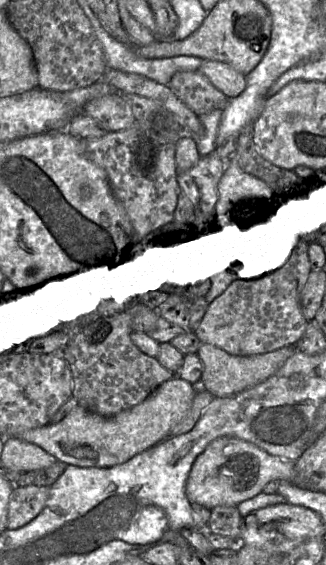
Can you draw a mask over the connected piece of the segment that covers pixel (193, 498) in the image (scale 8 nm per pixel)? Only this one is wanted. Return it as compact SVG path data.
M236 437L213 440L195 459L186 482L186 495L190 502L212 509L216 506L236 506L259 493L272 480L296 483L295 461L274 456L254 443Z

